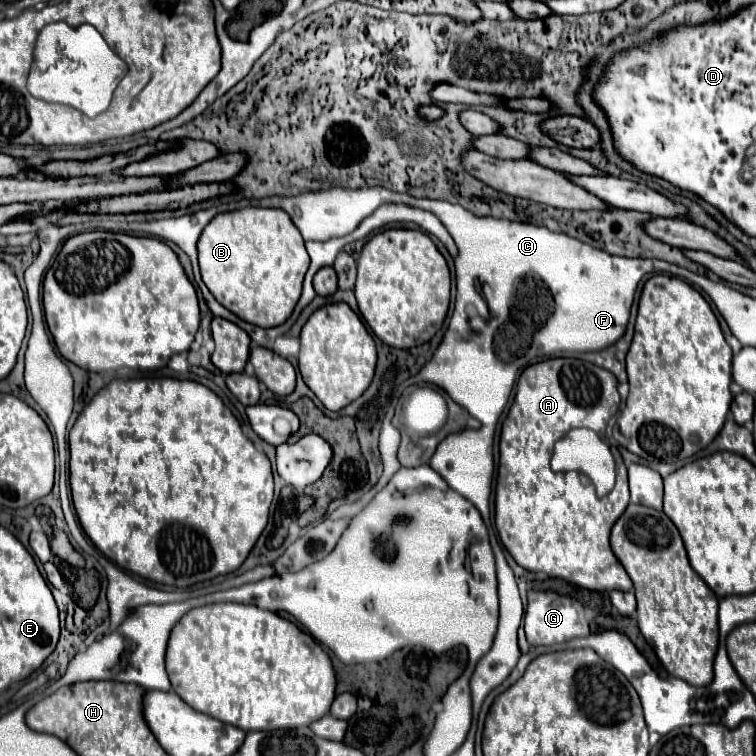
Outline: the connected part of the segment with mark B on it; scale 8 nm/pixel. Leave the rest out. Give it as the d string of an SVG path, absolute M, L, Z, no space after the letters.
M246 207L216 215L198 241L202 281L228 311L262 329L282 325L294 311L308 269L304 239L282 209Z

